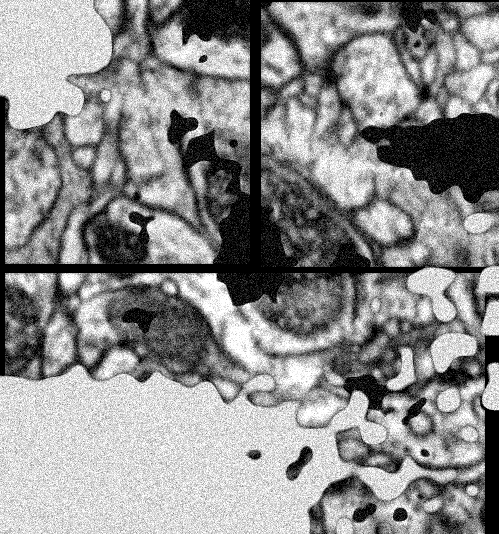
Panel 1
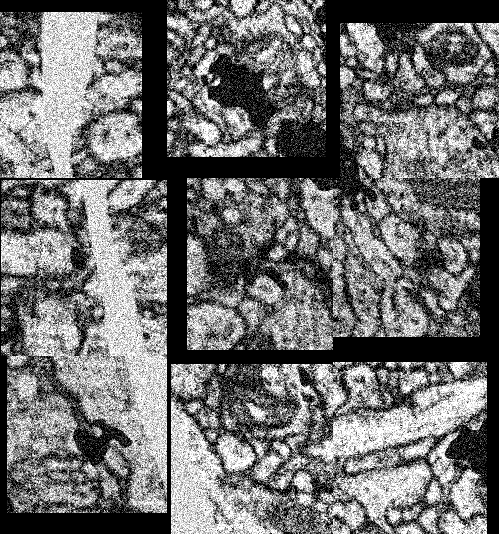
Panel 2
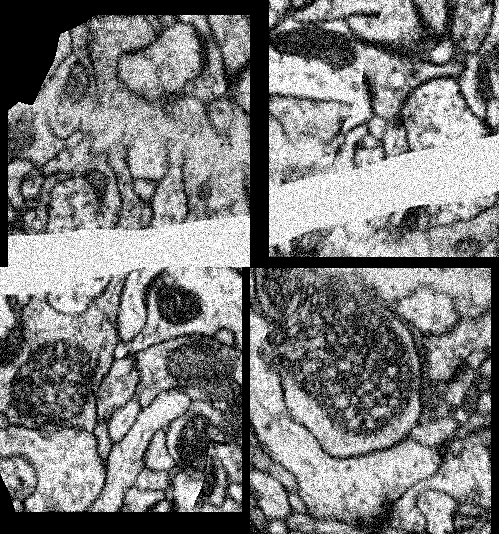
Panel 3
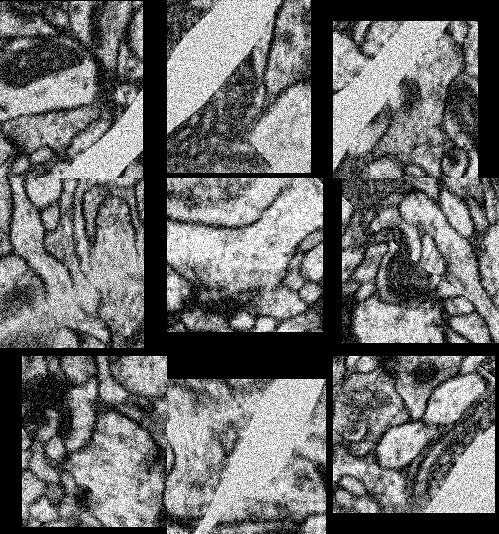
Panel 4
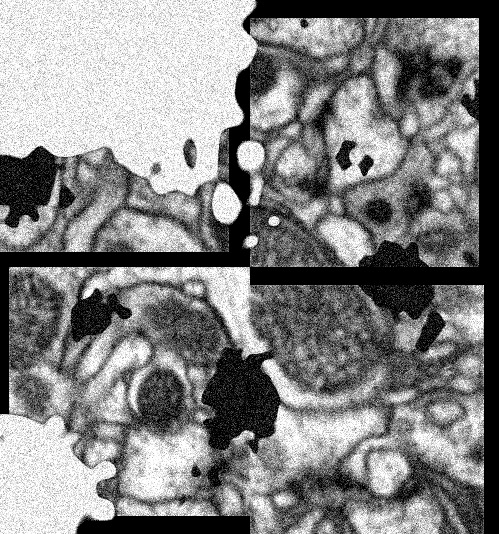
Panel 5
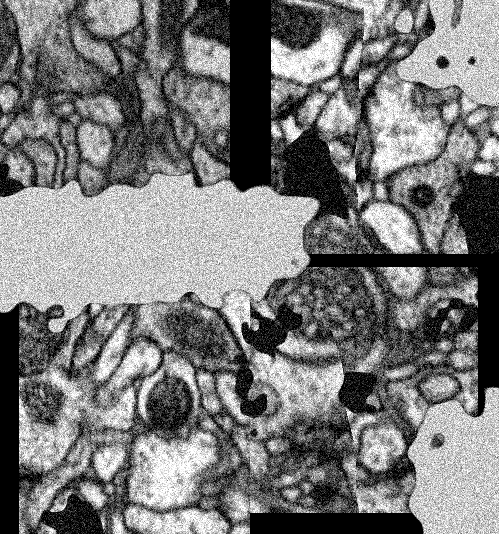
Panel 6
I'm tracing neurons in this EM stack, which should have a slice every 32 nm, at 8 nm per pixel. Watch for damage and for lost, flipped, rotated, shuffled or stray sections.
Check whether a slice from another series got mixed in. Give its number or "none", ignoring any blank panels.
2

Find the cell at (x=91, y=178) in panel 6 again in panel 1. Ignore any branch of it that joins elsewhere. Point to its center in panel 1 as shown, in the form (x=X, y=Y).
(x=84, y=157)

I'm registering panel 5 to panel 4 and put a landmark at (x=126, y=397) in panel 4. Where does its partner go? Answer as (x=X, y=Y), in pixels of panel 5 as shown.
(x=349, y=60)

